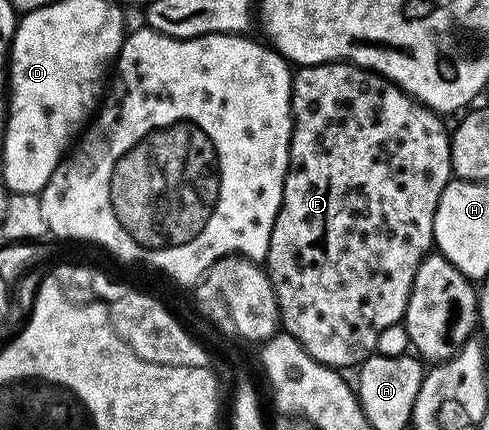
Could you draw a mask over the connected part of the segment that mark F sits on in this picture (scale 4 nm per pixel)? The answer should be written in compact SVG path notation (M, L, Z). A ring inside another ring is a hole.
M318 63L312 67L299 67L291 80L291 148L289 165L283 186L283 196L279 212L269 237L269 249L265 260L265 270L273 289L277 293L279 321L282 330L291 335L313 357L325 367L344 369L358 368L368 357L376 354L377 337L389 325L402 320L409 305L409 293L413 289L413 277L425 256L432 254L433 217L437 213L437 201L445 185L453 178L451 169L451 136L449 127L434 111L418 103L412 95L406 95L395 83L390 83L384 75L378 75L352 63Z

